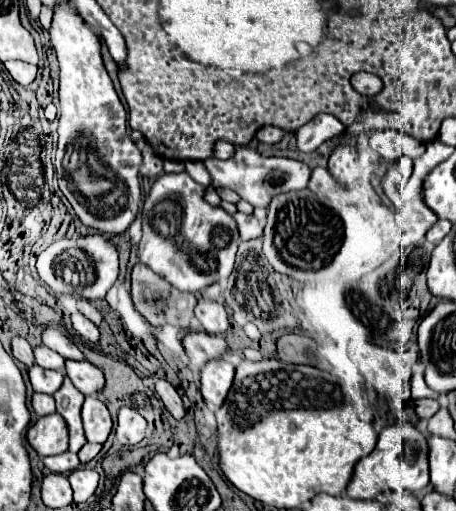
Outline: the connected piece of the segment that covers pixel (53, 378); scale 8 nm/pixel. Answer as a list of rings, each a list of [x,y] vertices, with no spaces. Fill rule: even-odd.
[[[33,364],[29,368],[29,380],[31,380],[31,386],[35,392],[45,392],[45,394],[53,394],[61,388],[63,384],[63,374],[57,372],[57,370],[45,370],[37,364]]]

